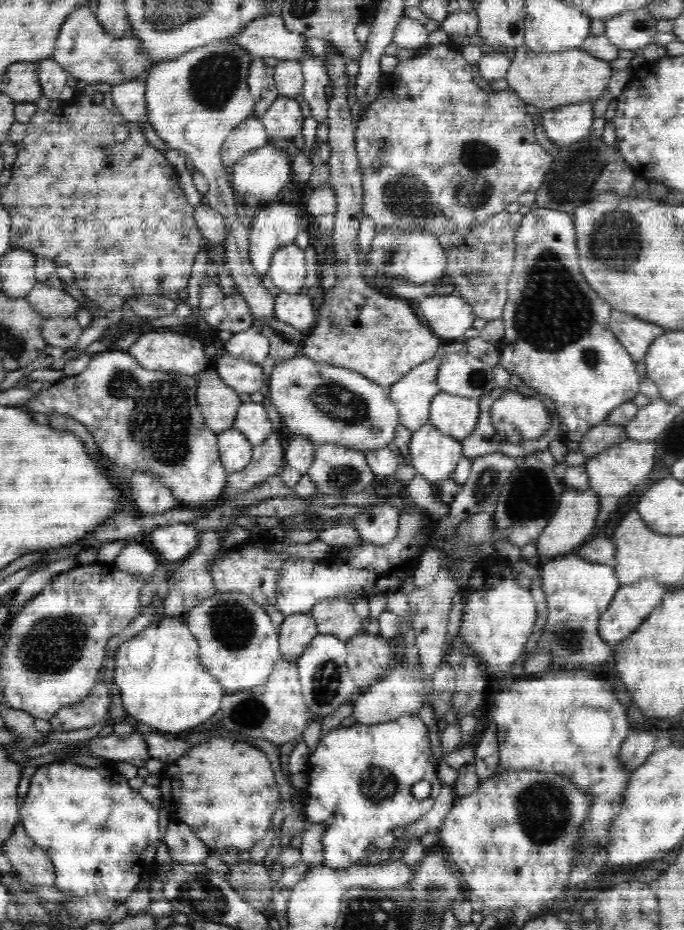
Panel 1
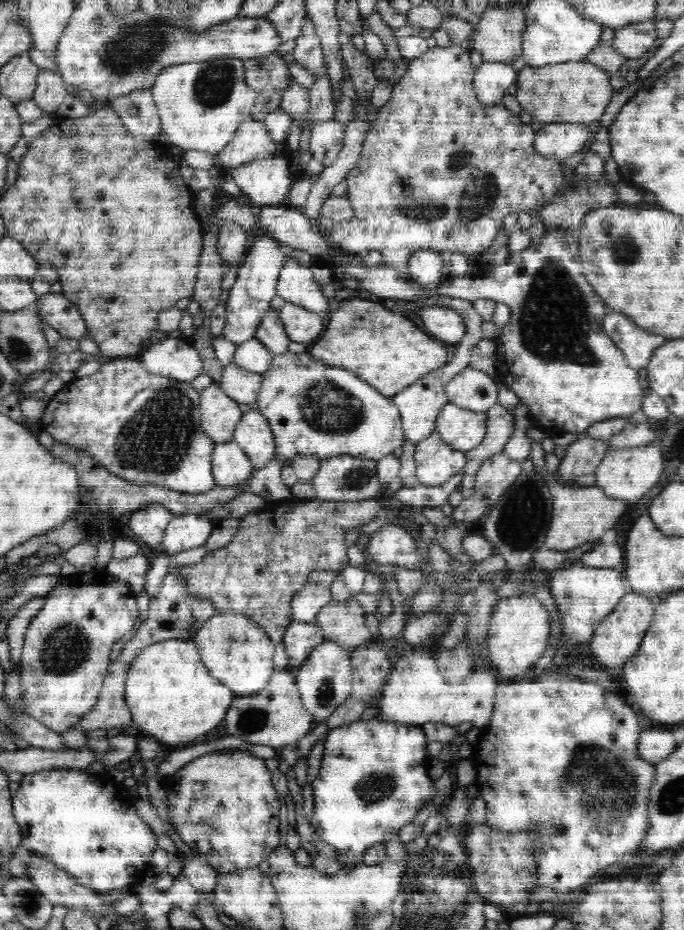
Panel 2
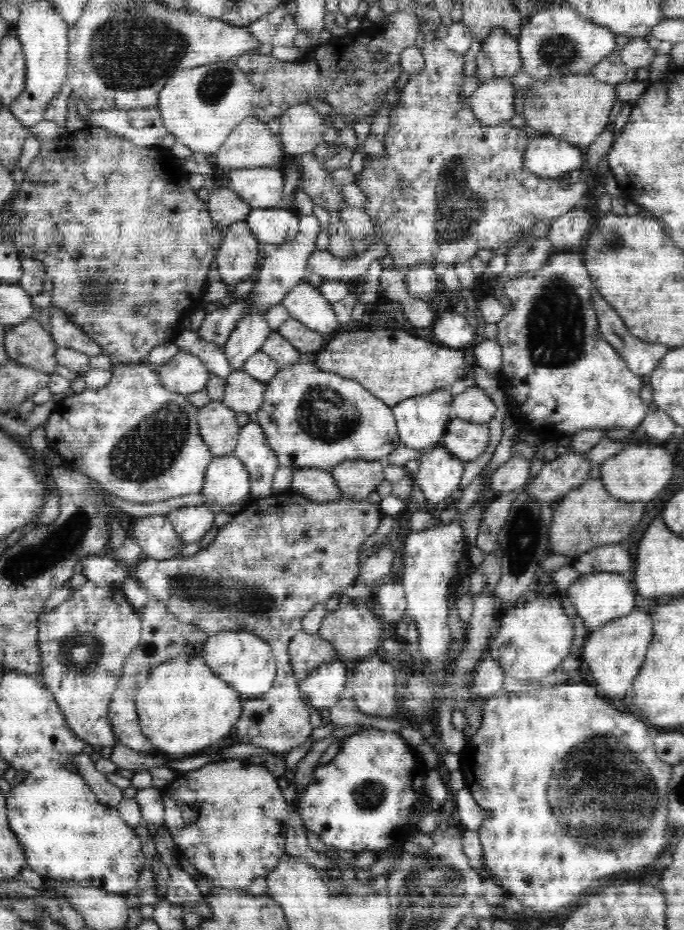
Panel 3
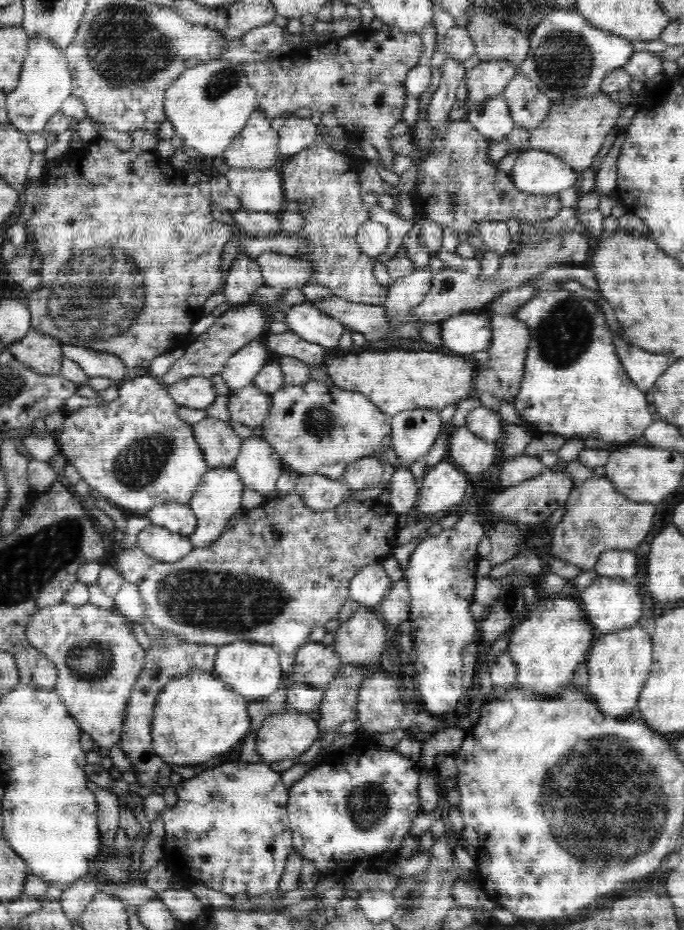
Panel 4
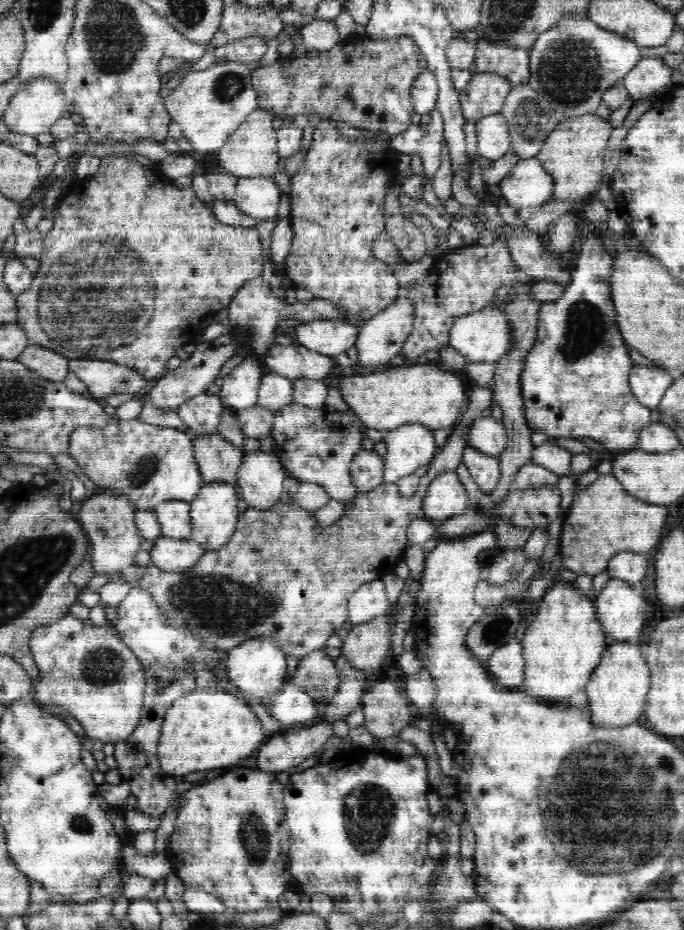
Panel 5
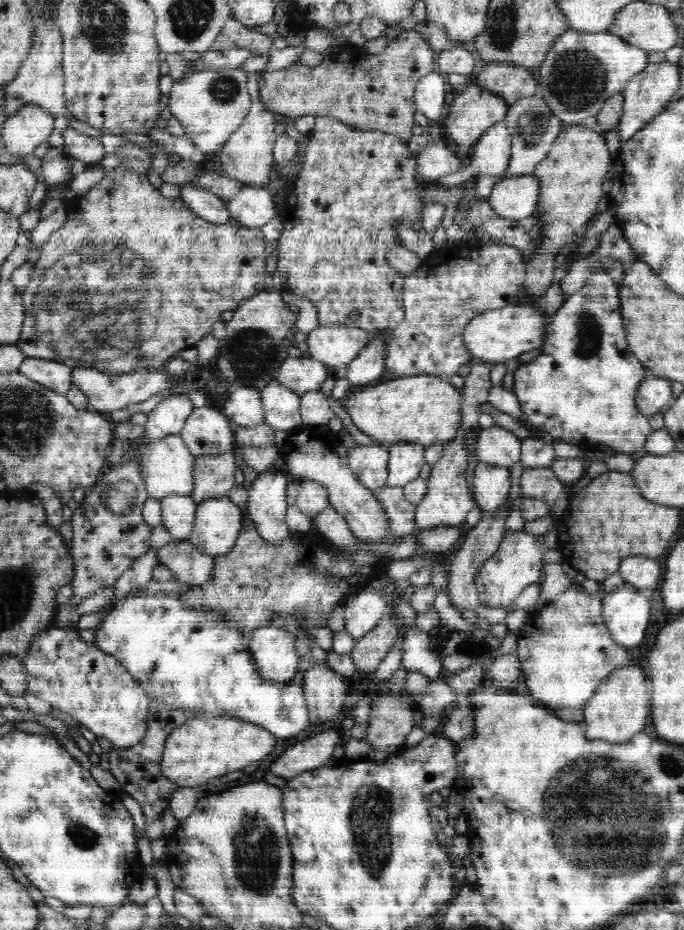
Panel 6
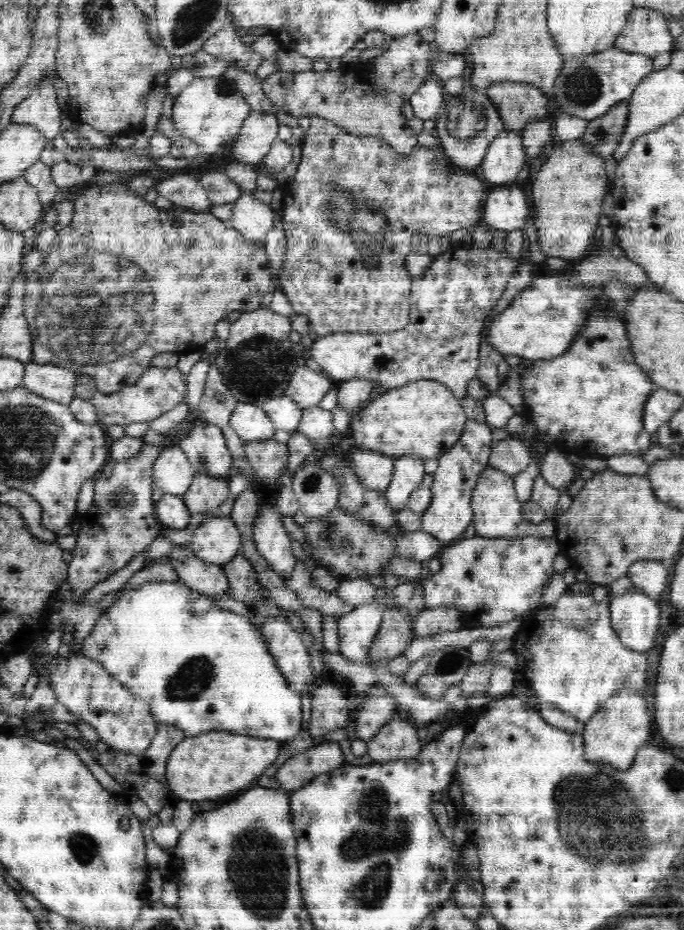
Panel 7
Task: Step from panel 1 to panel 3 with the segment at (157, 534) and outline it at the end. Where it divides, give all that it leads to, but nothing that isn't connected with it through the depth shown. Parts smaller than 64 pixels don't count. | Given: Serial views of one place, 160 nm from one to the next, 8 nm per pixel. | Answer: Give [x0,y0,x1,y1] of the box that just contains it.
[167,505,215,544]

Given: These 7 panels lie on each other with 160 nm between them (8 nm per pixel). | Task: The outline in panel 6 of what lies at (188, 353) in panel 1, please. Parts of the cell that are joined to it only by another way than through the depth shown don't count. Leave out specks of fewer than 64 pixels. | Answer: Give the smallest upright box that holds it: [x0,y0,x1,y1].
[180,406,235,457]

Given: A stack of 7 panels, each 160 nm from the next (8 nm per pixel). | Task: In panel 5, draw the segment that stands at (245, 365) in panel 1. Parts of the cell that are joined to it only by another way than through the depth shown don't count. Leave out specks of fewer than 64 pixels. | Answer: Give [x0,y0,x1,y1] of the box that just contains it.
[236,404,275,439]

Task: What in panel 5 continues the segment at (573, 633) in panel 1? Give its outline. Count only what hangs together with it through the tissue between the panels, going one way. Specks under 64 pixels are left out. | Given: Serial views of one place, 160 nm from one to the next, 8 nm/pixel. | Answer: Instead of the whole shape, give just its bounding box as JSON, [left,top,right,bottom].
[593,579,646,641]

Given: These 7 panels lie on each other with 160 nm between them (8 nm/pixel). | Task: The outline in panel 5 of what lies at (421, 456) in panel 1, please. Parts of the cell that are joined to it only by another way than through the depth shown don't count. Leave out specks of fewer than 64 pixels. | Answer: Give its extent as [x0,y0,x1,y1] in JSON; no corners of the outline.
[422,470,470,520]

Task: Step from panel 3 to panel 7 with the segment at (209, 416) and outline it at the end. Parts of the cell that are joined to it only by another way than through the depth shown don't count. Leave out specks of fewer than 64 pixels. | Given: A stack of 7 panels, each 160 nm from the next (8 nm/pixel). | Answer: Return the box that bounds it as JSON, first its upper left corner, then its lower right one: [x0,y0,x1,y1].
[183,473,232,520]

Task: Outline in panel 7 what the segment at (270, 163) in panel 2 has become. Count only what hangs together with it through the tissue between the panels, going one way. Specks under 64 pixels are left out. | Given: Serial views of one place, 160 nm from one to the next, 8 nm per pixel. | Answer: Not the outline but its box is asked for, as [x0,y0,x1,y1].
[228,192,275,242]

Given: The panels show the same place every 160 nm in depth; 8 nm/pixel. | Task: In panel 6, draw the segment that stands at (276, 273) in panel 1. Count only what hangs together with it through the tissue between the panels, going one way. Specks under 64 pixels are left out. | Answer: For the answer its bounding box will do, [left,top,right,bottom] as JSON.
[307,324,374,371]

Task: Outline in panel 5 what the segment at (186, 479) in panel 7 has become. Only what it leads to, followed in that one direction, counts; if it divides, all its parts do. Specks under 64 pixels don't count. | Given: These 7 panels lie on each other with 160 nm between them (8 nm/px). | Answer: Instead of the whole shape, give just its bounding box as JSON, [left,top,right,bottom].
[71,418,203,510]

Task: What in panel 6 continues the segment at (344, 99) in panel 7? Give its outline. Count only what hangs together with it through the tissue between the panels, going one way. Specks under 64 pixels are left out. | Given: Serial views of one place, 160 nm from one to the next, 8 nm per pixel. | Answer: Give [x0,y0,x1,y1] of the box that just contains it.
[257,30,437,143]

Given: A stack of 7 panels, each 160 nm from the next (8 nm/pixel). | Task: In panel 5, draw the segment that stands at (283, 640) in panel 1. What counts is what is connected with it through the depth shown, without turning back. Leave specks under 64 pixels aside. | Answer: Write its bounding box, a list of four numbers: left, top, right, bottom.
[292,650,340,710]

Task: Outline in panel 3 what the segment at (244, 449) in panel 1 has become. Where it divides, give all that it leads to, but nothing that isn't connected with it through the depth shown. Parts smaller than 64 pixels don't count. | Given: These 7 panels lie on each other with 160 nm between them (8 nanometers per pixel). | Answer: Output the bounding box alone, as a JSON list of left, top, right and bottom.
[203,454,250,514]

